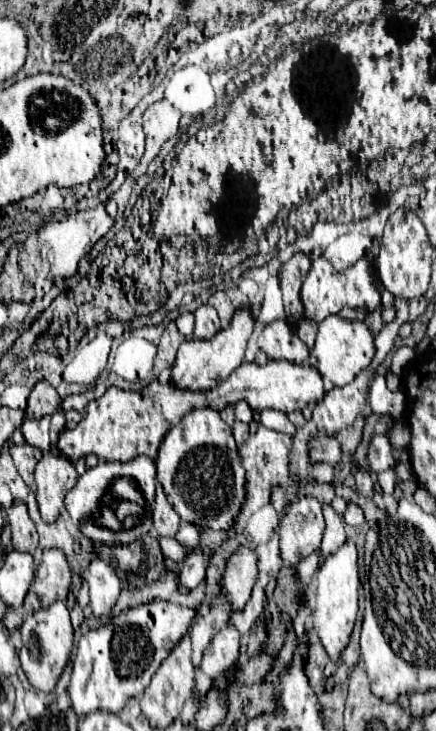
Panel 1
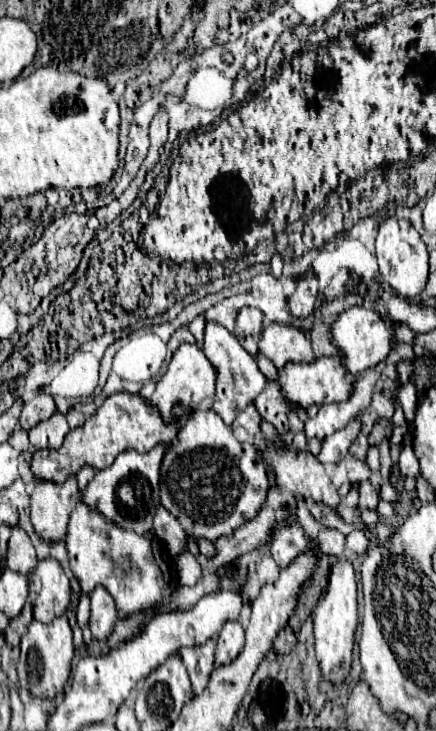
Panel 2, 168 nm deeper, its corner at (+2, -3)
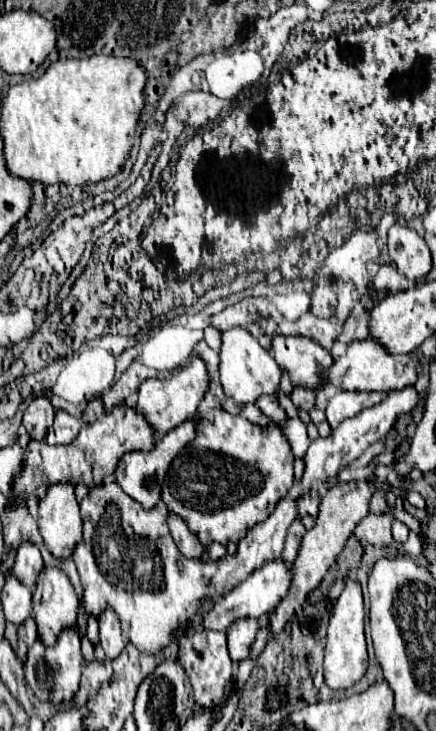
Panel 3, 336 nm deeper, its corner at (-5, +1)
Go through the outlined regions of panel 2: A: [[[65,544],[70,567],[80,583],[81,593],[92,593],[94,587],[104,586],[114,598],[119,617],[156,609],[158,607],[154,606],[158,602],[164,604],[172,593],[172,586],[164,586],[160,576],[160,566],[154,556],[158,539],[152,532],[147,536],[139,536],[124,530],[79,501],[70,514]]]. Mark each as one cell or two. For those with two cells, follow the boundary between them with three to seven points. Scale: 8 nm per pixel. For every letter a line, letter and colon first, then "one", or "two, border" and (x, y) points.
A: one

